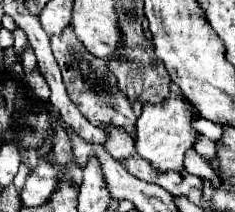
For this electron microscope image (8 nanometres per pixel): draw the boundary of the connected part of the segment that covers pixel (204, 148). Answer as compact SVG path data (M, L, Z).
M200 135L196 149L198 149L198 155L202 155L204 159L212 159L212 161L216 159L216 145L210 139L206 139L204 135Z

